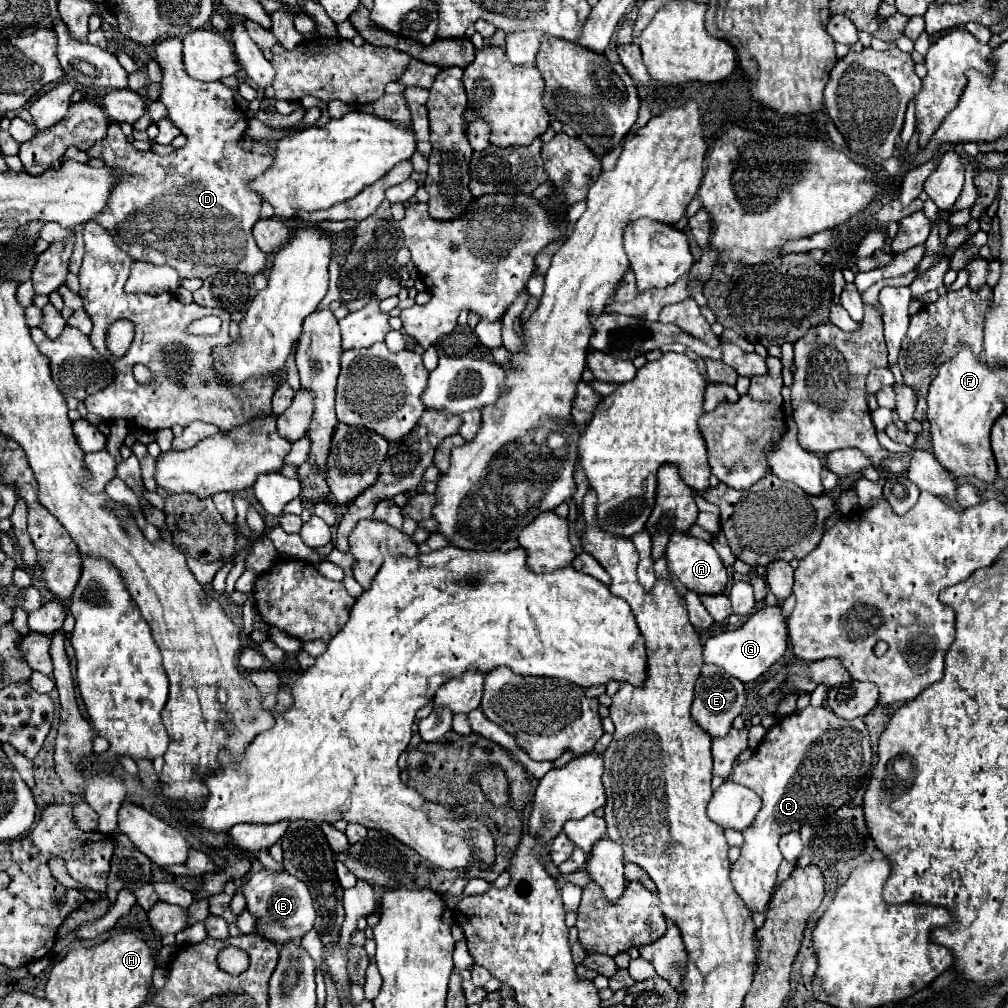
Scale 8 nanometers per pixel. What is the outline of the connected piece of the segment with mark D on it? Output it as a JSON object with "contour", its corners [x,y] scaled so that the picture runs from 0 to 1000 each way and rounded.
{"contour":[[[169,38],[153,44],[151,52],[153,60],[161,67],[161,91],[159,99],[167,107],[167,117],[179,131],[187,137],[187,143],[173,153],[159,155],[151,149],[139,150],[127,141],[119,123],[109,123],[103,139],[93,143],[87,149],[89,157],[103,159],[105,165],[129,171],[125,179],[121,177],[117,185],[111,188],[107,206],[97,212],[95,220],[99,220],[115,238],[115,242],[133,258],[151,260],[157,264],[169,264],[177,268],[179,276],[198,276],[204,278],[208,272],[218,268],[238,268],[242,272],[258,272],[264,268],[264,252],[256,246],[250,224],[258,218],[258,194],[248,190],[246,181],[264,171],[272,157],[264,153],[264,157],[256,157],[256,153],[242,151],[236,145],[240,137],[246,117],[232,101],[232,89],[224,83],[216,81],[198,81],[188,77],[181,65],[181,42],[177,38]]]}

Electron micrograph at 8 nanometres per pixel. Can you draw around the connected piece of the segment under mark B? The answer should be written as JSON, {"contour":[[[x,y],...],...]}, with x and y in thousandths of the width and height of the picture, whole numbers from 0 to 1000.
{"contour":[[[260,861],[244,873],[244,877],[240,879],[240,887],[246,905],[254,911],[254,927],[268,935],[274,935],[276,938],[282,938],[288,933],[298,933],[312,919],[313,905],[312,901],[304,899],[310,891],[306,881],[296,871],[284,867],[284,863],[272,865]]]}

